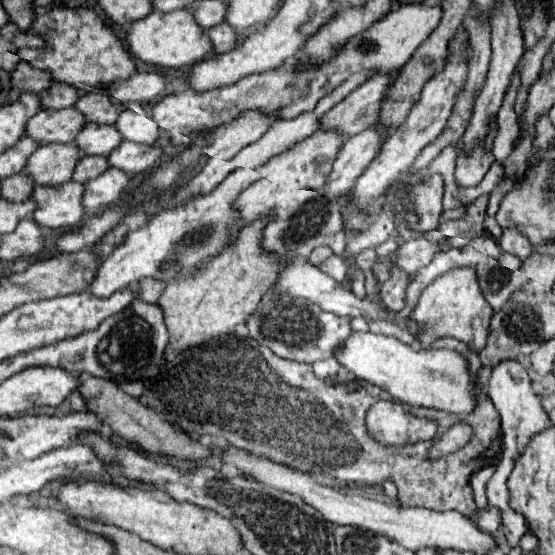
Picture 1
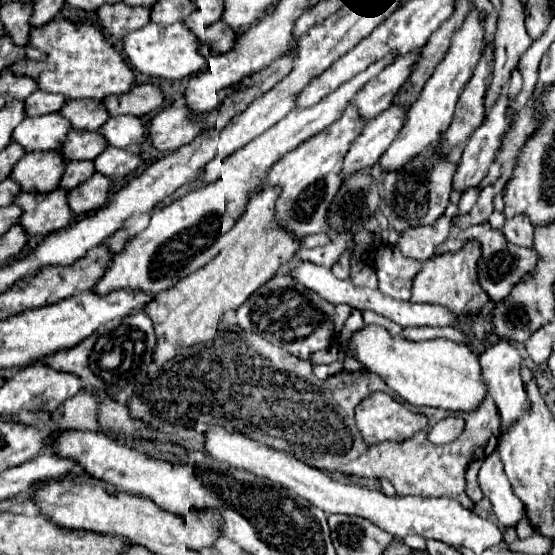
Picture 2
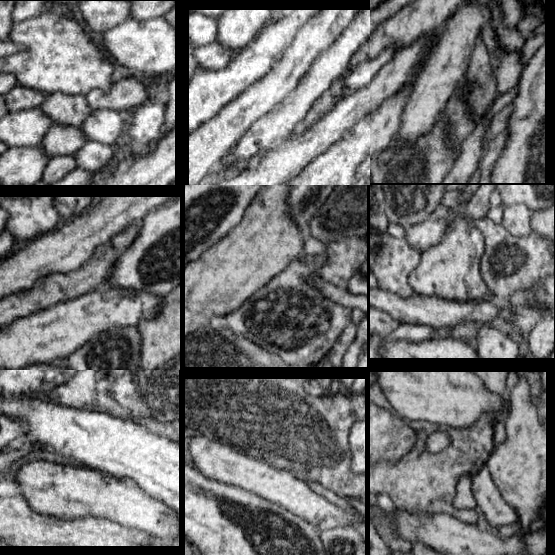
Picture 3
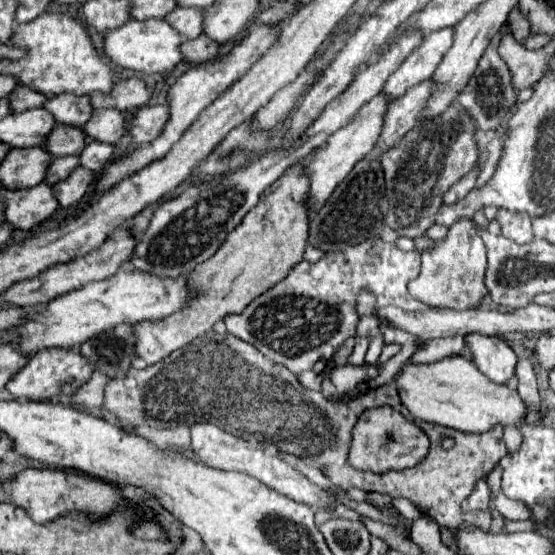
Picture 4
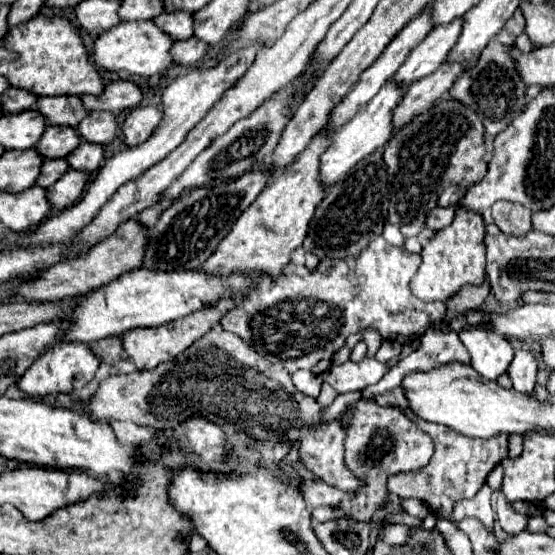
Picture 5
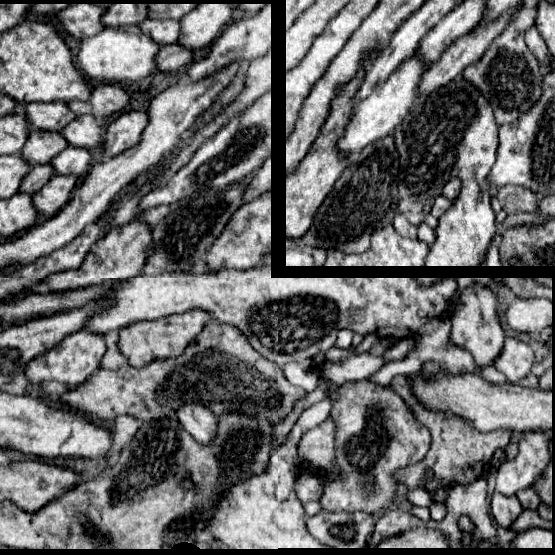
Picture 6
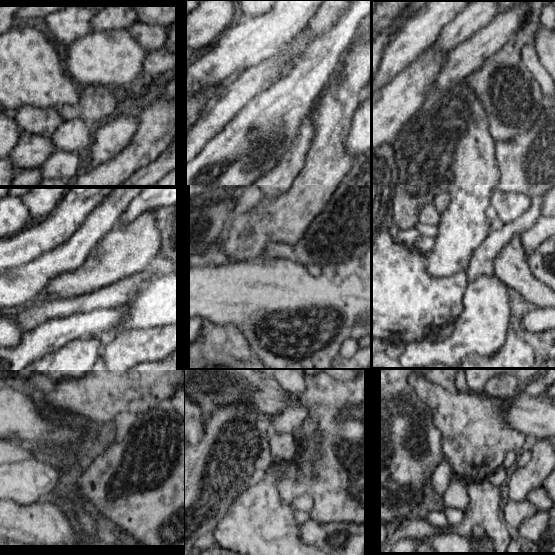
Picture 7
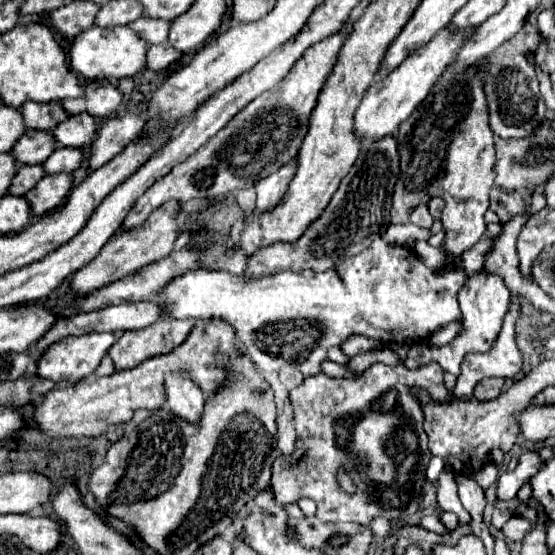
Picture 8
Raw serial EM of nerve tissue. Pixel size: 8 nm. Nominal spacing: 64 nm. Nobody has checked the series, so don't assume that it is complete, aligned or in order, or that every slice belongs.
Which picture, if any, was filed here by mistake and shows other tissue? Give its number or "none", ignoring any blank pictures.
none

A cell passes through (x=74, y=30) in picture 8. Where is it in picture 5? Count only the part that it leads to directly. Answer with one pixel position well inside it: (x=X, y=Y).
(x=97, y=15)

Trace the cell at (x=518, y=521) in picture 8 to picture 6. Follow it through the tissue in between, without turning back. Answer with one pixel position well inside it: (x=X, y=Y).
(x=529, y=519)

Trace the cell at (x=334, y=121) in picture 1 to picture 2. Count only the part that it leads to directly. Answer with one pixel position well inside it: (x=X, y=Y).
(x=376, y=96)

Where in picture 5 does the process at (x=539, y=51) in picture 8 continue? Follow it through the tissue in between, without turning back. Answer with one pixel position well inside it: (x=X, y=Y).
(x=545, y=25)

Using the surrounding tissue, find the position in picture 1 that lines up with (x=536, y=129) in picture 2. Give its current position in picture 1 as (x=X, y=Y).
(x=530, y=134)

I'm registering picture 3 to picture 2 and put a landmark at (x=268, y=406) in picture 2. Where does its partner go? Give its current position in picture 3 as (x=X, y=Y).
(x=263, y=422)

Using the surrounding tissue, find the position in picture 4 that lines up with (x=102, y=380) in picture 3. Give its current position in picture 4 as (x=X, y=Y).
(x=108, y=389)

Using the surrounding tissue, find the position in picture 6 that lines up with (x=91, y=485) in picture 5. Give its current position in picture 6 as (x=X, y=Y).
(x=91, y=478)

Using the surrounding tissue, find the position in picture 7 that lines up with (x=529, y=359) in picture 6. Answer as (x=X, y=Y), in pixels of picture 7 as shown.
(x=536, y=362)

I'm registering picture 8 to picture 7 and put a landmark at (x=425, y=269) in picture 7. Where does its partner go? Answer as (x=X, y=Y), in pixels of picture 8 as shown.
(x=422, y=273)

